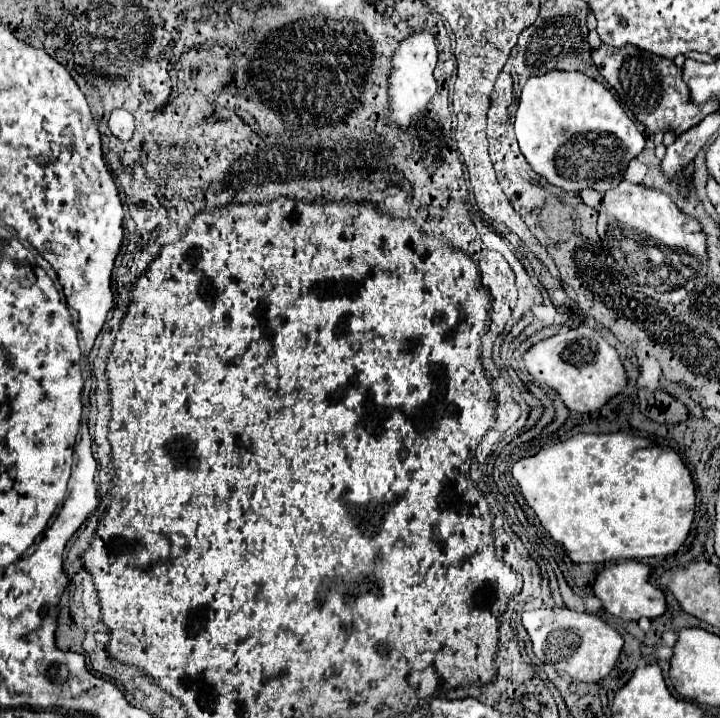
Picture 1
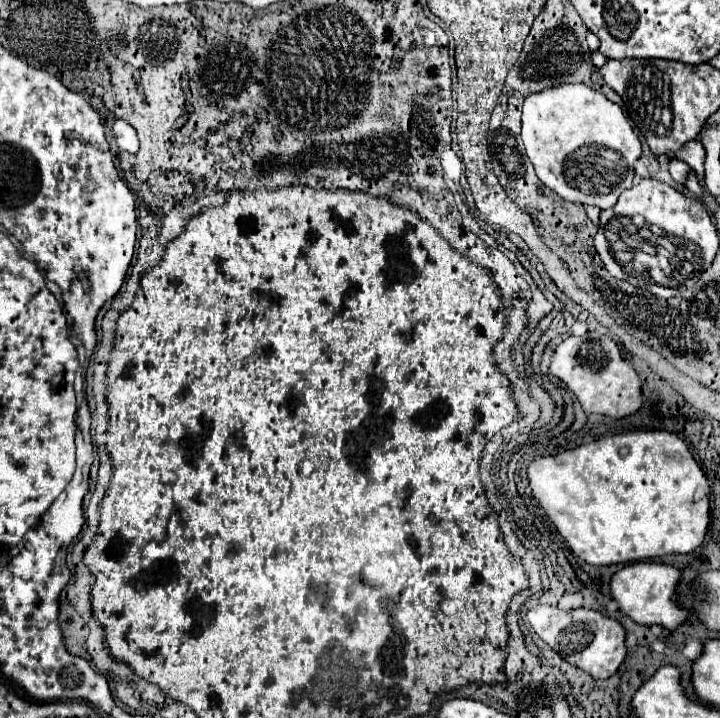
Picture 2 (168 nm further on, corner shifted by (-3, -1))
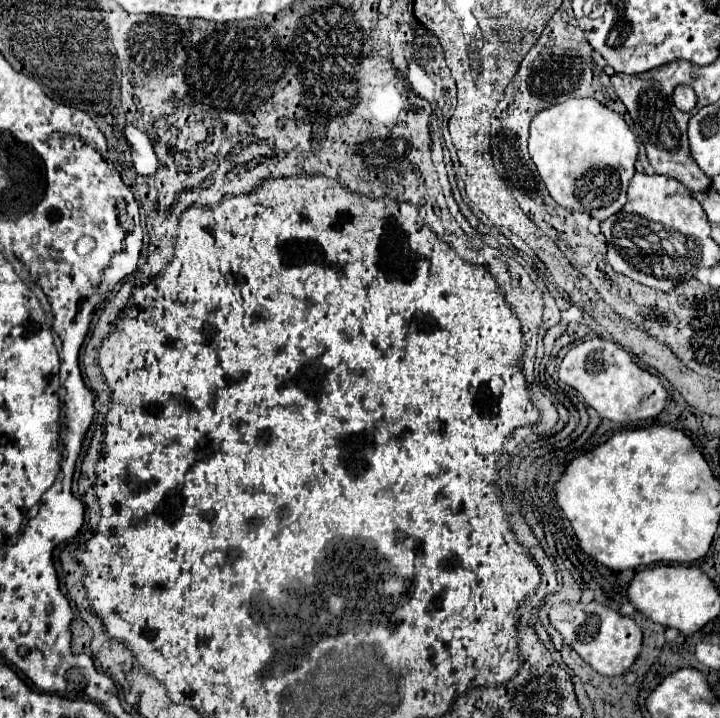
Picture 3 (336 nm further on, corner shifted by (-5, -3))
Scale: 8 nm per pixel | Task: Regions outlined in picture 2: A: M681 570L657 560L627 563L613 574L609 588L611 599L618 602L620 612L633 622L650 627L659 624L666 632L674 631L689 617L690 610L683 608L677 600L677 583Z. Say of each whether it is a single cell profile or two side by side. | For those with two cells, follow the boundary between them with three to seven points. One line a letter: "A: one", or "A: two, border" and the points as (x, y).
A: one

